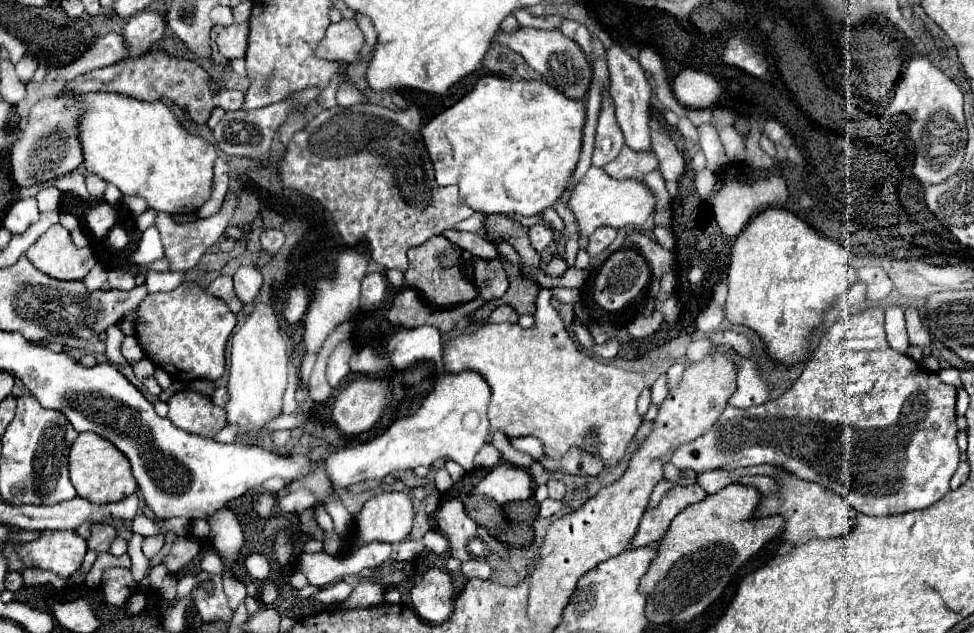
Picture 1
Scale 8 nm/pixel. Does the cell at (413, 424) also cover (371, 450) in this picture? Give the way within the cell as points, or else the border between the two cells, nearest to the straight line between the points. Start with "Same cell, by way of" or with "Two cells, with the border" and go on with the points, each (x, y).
Same cell, by way of (379, 461)

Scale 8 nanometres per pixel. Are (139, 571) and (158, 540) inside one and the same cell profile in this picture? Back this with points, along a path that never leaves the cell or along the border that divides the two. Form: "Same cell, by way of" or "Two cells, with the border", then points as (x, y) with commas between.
Two cells, with the border (145, 538), (142, 541), (141, 548), (144, 552), (144, 555), (150, 558)

